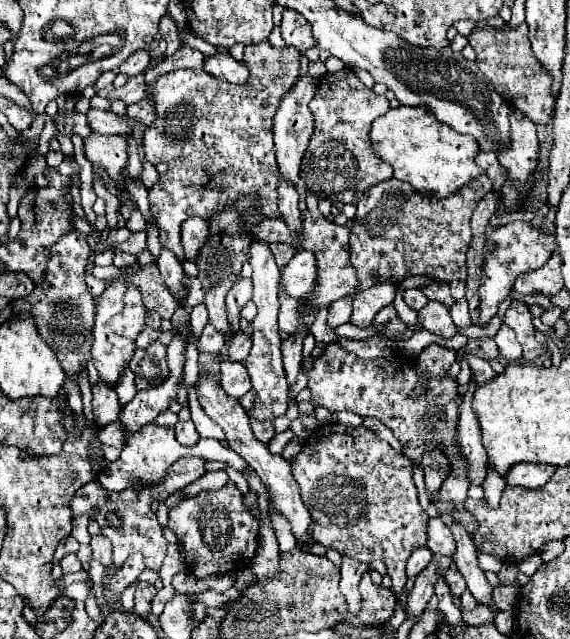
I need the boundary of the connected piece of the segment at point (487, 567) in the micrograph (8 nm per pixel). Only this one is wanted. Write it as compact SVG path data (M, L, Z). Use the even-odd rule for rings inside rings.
M482 552L478 554L478 562L480 562L480 568L484 572L498 572L502 568L502 560L498 560L498 558L490 556L490 554L482 554Z

